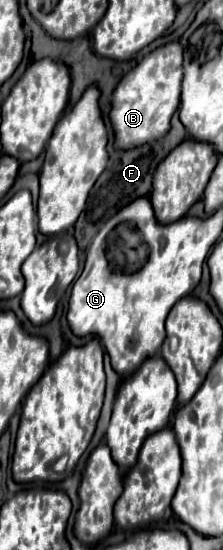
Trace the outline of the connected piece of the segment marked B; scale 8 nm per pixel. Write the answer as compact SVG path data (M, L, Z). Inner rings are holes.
M170 42L150 52L134 70L130 70L112 94L110 122L114 130L114 146L118 150L132 150L154 140L160 140L170 130L170 118L180 104L182 84L182 46Z

